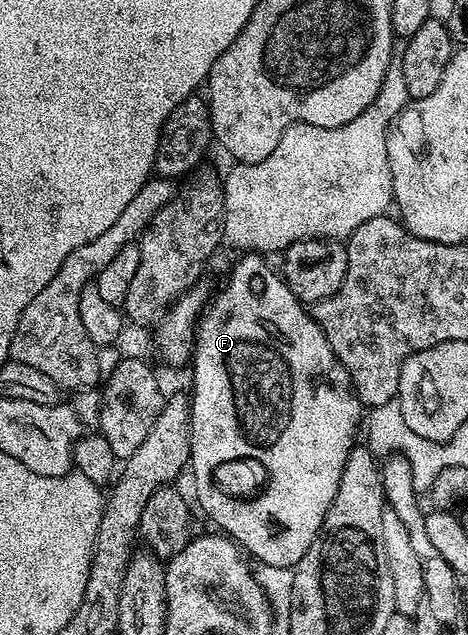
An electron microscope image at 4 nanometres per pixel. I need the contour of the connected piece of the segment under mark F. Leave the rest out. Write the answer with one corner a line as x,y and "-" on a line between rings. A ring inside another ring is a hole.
243,253
238,256
231,276
223,283
223,288
214,294
211,306
206,308
200,325
195,332
195,349
191,352
189,368
191,367
191,458
189,460
189,475
195,478
195,499
199,507
216,523
222,534
232,538
252,560
264,563
270,567
295,568
309,553
309,545
319,538
323,530
325,513
329,513
329,505
337,497
337,485
341,485
341,473
345,469
345,461
351,448
356,446
355,430
360,430
359,411
361,404
351,386
349,373
341,365
341,361
333,353
325,333
311,316
310,310
289,289
282,274
266,263
259,253

